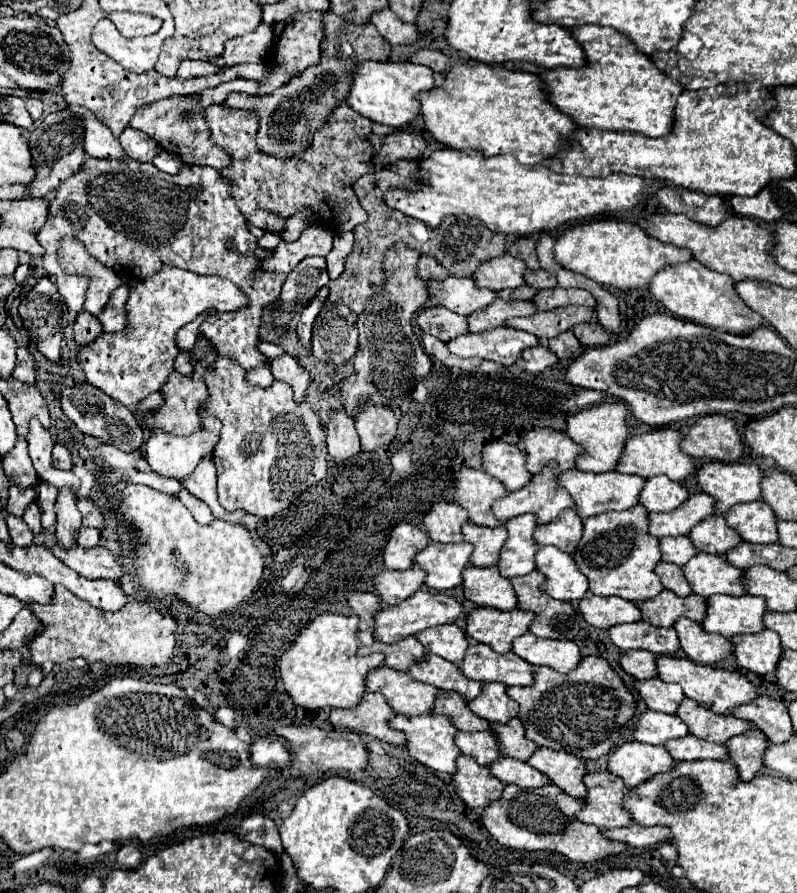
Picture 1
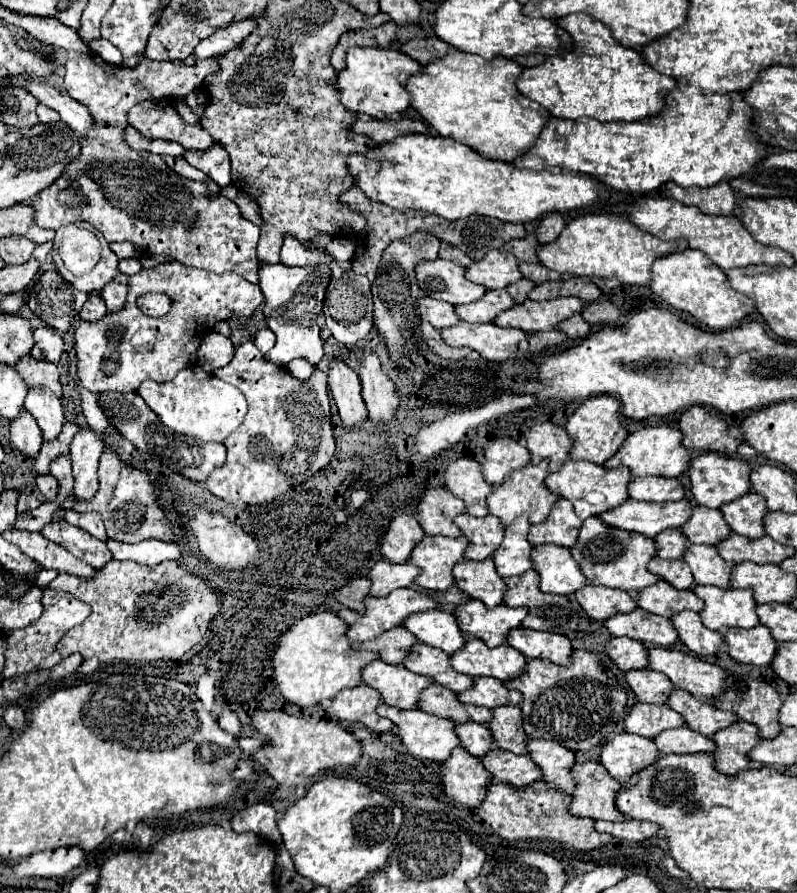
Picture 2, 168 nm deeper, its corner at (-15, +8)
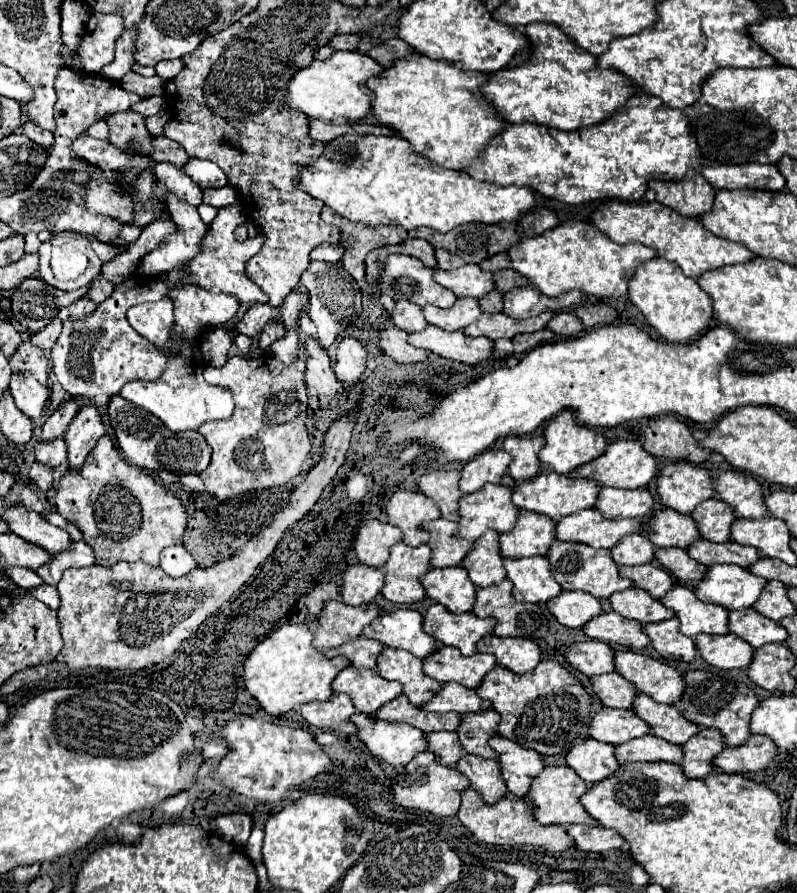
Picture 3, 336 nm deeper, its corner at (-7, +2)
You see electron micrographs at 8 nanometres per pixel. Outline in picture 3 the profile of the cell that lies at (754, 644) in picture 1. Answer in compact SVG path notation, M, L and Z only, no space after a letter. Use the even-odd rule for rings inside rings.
M697 635L695 645L699 655L717 669L745 669L751 663L751 645L739 637L725 635Z

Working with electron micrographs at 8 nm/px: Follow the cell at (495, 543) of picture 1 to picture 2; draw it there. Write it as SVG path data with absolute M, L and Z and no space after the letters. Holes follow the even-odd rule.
M463 513L463 515L459 515L459 519L455 519L455 523L459 525L461 533L471 541L467 559L483 561L483 559L491 557L495 553L495 549L499 547L499 543L503 541L505 527L499 521L499 517L495 519L495 515L473 517L469 513Z

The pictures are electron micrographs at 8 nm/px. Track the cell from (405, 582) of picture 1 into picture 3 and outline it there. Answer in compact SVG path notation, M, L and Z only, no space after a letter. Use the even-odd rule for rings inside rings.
M351 565L343 573L341 601L345 605L365 605L373 601L383 587L383 571L367 565Z

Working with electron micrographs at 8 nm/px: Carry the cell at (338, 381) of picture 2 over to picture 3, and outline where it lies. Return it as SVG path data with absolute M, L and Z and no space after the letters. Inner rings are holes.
M305 339L305 383L315 389L319 397L339 397L343 387L331 369L331 359L317 339Z

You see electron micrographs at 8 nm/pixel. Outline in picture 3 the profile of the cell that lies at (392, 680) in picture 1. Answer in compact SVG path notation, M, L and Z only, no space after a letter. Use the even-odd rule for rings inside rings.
M357 667L343 669L335 677L331 689L333 693L349 695L355 709L365 715L375 713L375 709L401 695L401 685L397 681L383 681L375 671Z

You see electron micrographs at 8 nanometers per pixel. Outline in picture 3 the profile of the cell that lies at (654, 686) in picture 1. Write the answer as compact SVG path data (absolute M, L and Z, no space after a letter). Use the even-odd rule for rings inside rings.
M607 673L607 675L597 675L591 677L591 687L593 695L605 705L613 709L631 709L631 697L635 697L635 689L623 681L617 673Z

